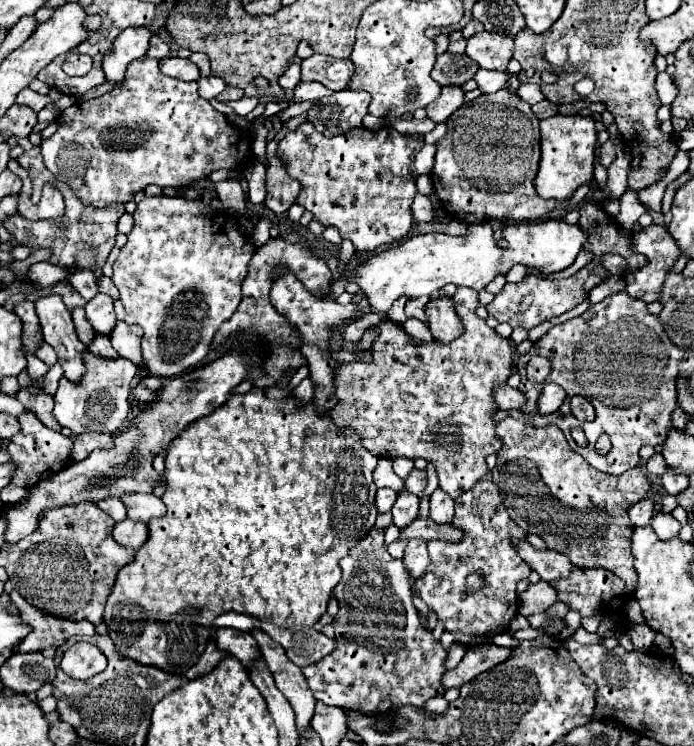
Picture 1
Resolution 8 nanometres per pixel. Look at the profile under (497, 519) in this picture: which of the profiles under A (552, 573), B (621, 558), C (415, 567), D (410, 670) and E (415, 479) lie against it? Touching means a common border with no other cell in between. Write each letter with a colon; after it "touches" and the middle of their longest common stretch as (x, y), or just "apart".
A: touches (517, 551)
B: touches (511, 518)
C: touches (428, 563)
D: touches (412, 588)
E: apart

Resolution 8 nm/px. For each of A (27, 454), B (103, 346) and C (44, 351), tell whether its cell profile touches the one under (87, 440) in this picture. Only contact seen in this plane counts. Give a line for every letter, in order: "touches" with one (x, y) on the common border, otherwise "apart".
A: touches (70, 450)
B: apart
C: apart

